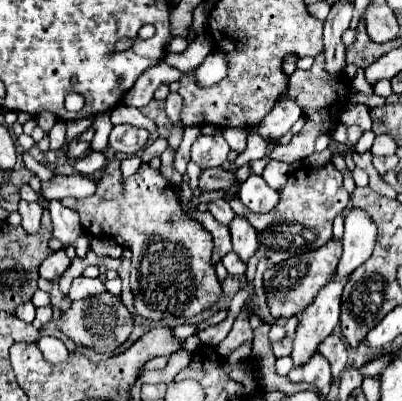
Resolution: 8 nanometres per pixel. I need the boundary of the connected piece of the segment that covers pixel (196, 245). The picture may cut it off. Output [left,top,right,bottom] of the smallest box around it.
[61,160,223,320]

